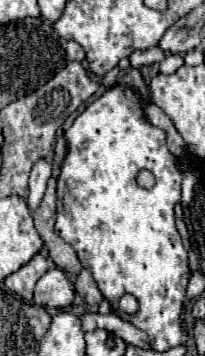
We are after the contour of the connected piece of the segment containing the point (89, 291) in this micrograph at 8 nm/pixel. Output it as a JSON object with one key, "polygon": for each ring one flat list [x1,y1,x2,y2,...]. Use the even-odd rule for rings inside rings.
{"polygon":[[81,269,81,273,77,275,75,291,77,291,89,305,99,305,99,303,103,301,103,295,101,295,101,291,97,289,95,279,93,279,93,275,89,273,89,269]]}

